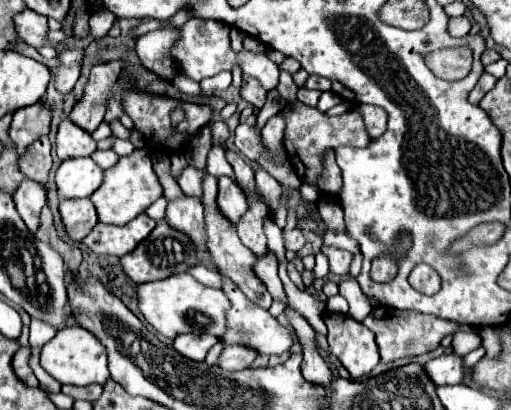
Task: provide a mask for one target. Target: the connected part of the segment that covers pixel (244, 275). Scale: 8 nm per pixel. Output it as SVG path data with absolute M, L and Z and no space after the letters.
M207 175L203 179L203 203L205 203L205 221L207 221L207 247L213 255L213 261L217 265L219 271L223 271L225 275L229 275L231 281L237 283L237 287L259 307L269 309L273 303L273 297L269 295L269 291L265 289L265 285L255 277L253 273L253 263L257 261L257 257L241 243L241 239L237 237L235 227L219 213L217 209L217 177Z

